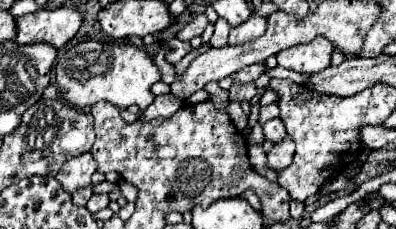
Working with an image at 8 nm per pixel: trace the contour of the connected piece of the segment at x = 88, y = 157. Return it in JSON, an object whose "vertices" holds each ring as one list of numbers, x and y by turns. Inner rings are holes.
{"vertices":[[84,153,80,157,68,159,60,167,60,173,56,175,56,179,68,193,74,193,82,187,90,187,90,177,94,171,96,171,96,161,92,153]]}

